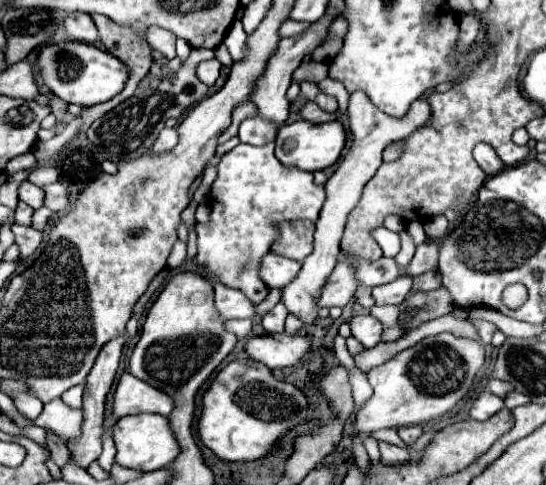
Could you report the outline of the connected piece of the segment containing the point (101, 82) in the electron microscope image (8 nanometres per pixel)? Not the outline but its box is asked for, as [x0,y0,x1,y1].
[36,40,128,108]

